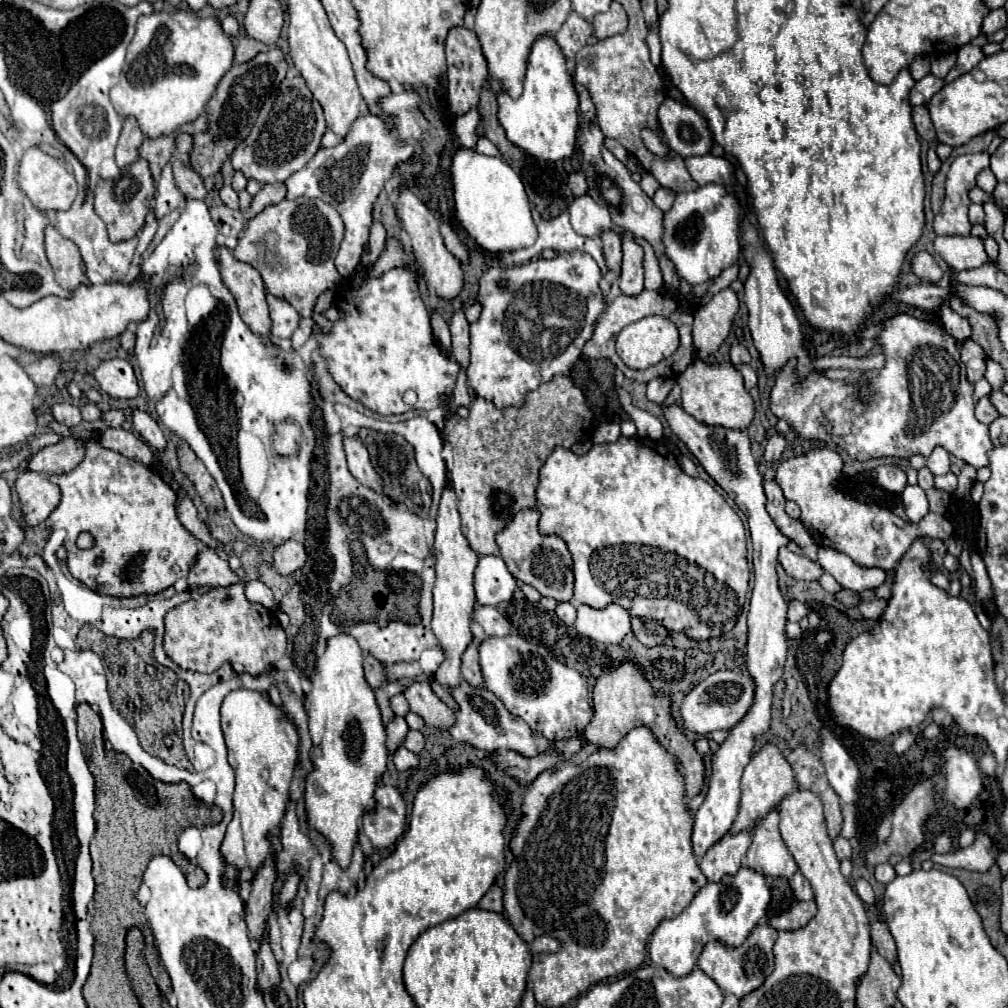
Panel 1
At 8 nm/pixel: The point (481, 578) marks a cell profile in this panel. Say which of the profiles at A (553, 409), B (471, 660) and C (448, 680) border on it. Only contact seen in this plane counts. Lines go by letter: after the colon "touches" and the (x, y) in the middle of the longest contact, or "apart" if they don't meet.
A: touches (490, 554)
B: apart
C: touches (473, 581)

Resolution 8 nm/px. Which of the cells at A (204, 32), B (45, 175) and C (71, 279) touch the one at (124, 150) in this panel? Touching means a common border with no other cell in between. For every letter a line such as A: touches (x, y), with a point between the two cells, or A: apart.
A: touches (137, 124)
B: apart
C: apart

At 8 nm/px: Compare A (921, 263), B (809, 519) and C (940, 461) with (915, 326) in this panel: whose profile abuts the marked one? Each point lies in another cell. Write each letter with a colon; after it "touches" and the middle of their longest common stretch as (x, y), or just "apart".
A: apart
B: touches (833, 449)
C: touches (941, 448)

